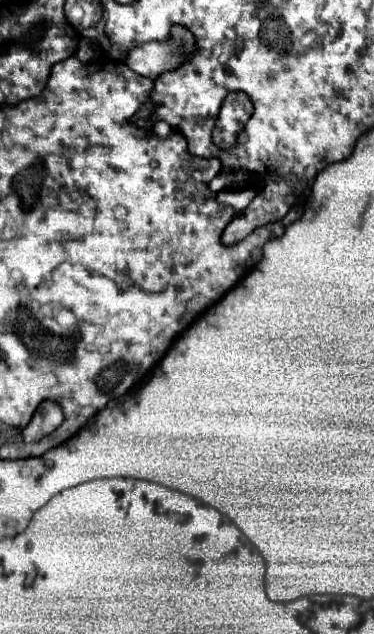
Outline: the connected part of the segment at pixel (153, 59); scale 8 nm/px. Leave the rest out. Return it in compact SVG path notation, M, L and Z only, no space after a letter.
M174 25L168 37L168 43L142 43L132 47L126 53L124 65L128 65L134 73L158 79L164 71L174 71L196 53L196 39L194 35L182 27Z

